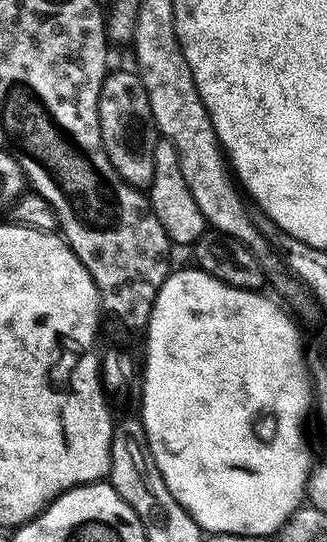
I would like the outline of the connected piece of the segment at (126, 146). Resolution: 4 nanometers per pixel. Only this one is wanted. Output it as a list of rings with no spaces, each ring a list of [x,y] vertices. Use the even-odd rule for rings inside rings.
[[[137,71],[114,72],[107,75],[98,99],[98,125],[102,145],[120,178],[139,190],[149,189],[154,173],[156,129],[152,106]]]

